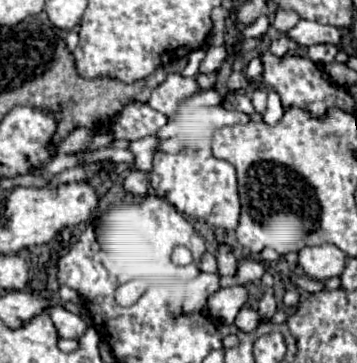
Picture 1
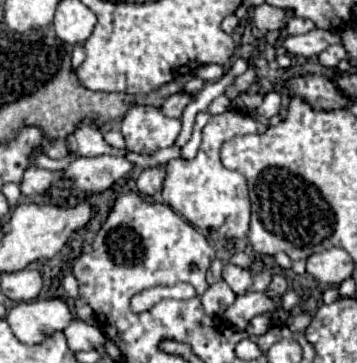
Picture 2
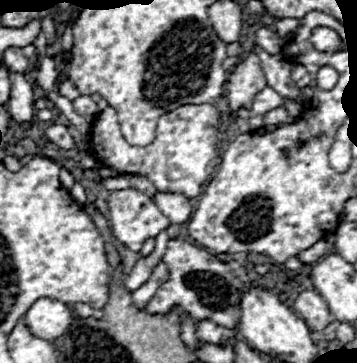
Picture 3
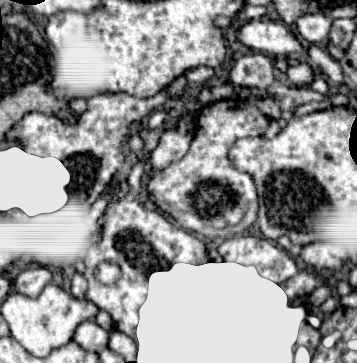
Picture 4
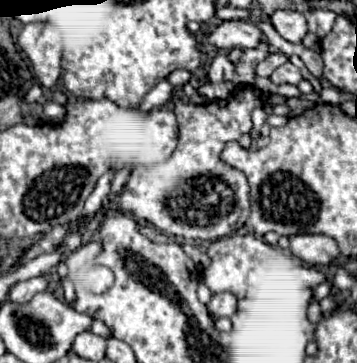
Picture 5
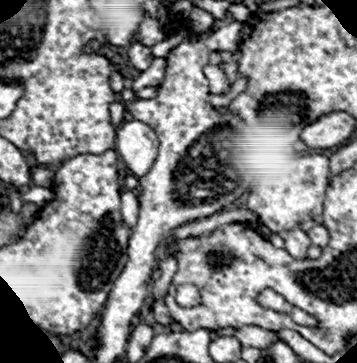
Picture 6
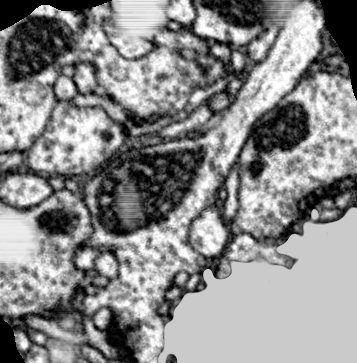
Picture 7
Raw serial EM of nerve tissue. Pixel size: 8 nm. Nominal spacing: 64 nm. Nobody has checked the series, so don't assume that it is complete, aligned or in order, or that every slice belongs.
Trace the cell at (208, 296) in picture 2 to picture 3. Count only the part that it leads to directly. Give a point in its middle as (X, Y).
(279, 116)

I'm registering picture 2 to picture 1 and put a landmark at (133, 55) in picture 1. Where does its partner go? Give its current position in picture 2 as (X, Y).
(142, 65)

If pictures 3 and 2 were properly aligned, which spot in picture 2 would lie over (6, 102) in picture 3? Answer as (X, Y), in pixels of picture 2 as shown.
(293, 30)

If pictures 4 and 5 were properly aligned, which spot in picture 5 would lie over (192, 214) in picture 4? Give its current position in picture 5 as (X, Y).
(180, 218)

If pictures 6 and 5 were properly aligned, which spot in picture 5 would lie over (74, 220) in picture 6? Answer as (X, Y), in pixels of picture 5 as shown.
(60, 149)

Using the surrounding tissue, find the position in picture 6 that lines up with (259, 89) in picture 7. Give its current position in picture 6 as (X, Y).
(129, 293)

